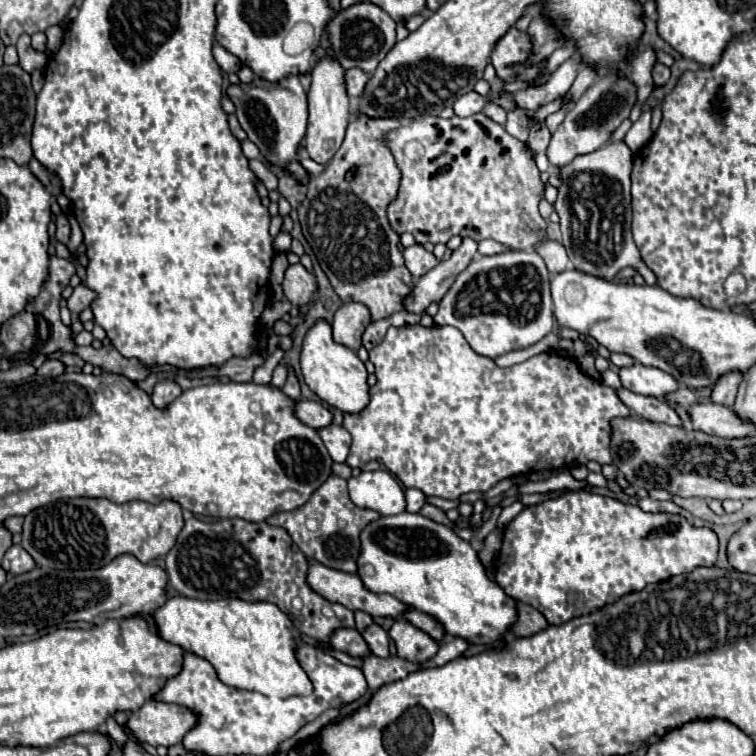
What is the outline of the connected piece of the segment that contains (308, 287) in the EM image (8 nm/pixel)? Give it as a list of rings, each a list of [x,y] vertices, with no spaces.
[[[300,263],[288,265],[288,269],[284,273],[282,289],[284,289],[284,297],[290,303],[294,303],[294,305],[310,303],[316,293],[316,277],[312,273],[308,273]]]

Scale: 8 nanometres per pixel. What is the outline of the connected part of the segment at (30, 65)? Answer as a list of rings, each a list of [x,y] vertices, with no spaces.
[[[23,34],[19,37],[16,43],[16,49],[18,57],[20,57],[20,67],[24,71],[34,71],[34,69],[42,69],[46,65],[46,55],[44,53],[38,53],[32,49],[30,45],[30,37],[27,34]]]

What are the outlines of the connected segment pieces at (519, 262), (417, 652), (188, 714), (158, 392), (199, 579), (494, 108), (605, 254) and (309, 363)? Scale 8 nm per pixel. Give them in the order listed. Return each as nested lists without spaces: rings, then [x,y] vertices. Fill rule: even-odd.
[[[506,251],[490,257],[474,257],[472,263],[456,275],[452,287],[438,303],[434,323],[456,327],[476,353],[490,359],[540,341],[556,323],[548,269],[542,257],[534,251]]]
[[[394,621],[394,625],[388,629],[388,635],[394,641],[400,659],[422,663],[438,653],[438,643],[406,621]]]
[[[150,699],[128,715],[126,727],[140,741],[154,747],[176,745],[194,727],[196,717],[190,709]]]
[[[172,379],[158,381],[156,387],[154,387],[154,391],[152,391],[152,403],[162,409],[168,403],[172,403],[180,393],[182,393],[182,389],[180,389],[180,385],[176,381],[172,381]]]
[[[188,517],[176,545],[166,555],[166,571],[170,585],[186,597],[212,601],[226,597],[270,601],[292,619],[300,633],[316,641],[326,643],[334,631],[354,627],[354,615],[350,609],[326,601],[308,587],[308,561],[282,527],[252,523],[246,519],[220,519],[214,523],[204,523],[196,517]],[[322,607],[330,607],[334,615],[326,617]]]
[[[488,101],[488,103],[484,105],[484,111],[482,111],[482,113],[488,115],[490,119],[498,121],[498,123],[504,123],[504,121],[506,121],[506,113],[504,113],[504,109],[498,107],[494,101]]]
[[[608,139],[604,147],[588,155],[580,155],[580,159],[572,159],[568,167],[560,167],[562,185],[558,187],[554,211],[560,215],[562,245],[566,247],[568,257],[574,263],[574,269],[602,279],[612,279],[618,273],[618,269],[630,265],[644,277],[648,285],[656,285],[656,277],[644,265],[644,261],[638,255],[632,255],[630,261],[626,261],[628,259],[626,249],[622,249],[622,245],[634,243],[628,229],[632,221],[630,171],[632,171],[632,151],[628,149],[628,145],[624,141]],[[600,235],[616,235],[616,237],[604,243],[600,241]],[[618,259],[620,259],[620,267],[618,267]]]
[[[320,319],[308,329],[302,341],[300,369],[302,369],[306,385],[328,405],[338,407],[340,411],[346,411],[346,413],[358,413],[366,407],[370,399],[368,383],[366,383],[366,377],[368,377],[366,367],[352,349],[340,347],[338,343],[332,341],[332,327],[328,321]]]

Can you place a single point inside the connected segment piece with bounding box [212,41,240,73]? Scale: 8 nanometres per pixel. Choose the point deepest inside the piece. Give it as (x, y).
(228, 62)

